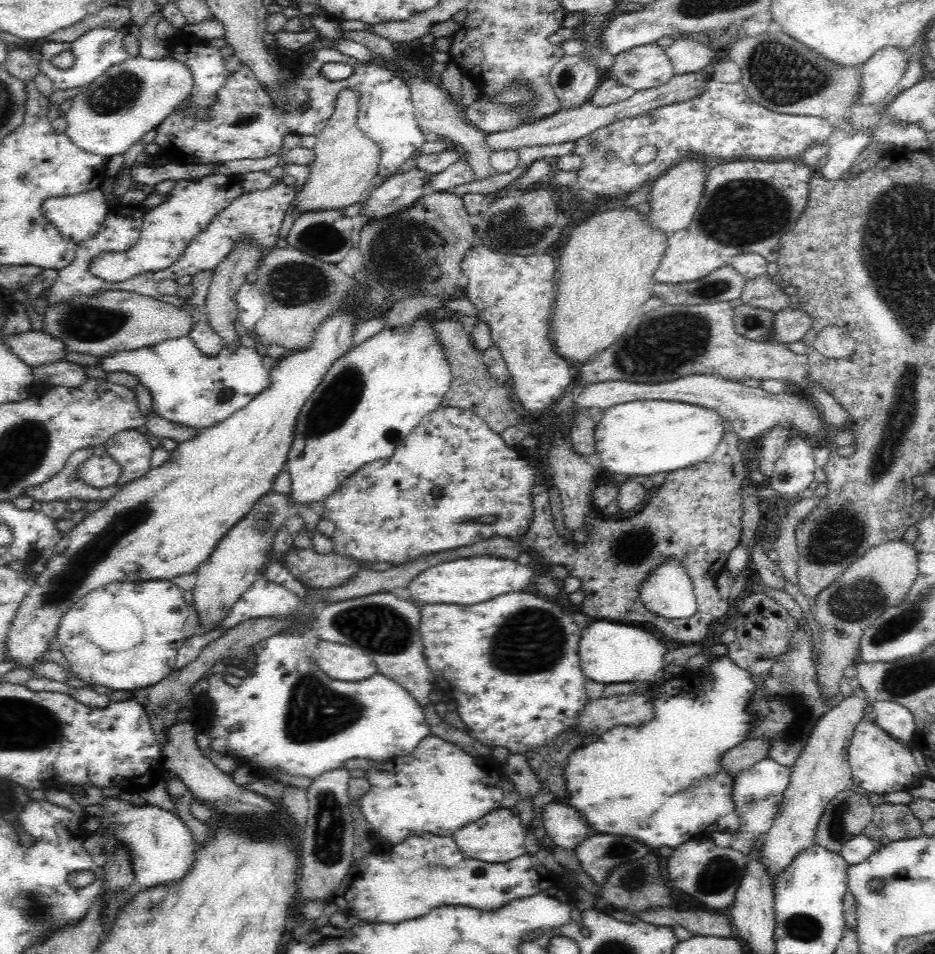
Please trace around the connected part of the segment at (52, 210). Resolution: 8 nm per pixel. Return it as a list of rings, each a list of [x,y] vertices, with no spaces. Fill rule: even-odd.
[[[100,189],[70,198],[48,198],[41,208],[42,214],[60,231],[62,237],[81,243],[95,237],[109,211],[108,199]]]

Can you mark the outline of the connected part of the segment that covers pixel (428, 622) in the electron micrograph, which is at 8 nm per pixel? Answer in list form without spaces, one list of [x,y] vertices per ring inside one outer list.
[[[519,592],[514,594],[504,594],[498,596],[490,602],[480,602],[476,606],[450,606],[450,604],[427,604],[419,607],[420,612],[420,636],[422,636],[422,655],[424,661],[428,662],[426,666],[432,675],[442,678],[450,686],[450,694],[456,699],[458,717],[464,722],[466,732],[476,742],[488,746],[488,748],[507,748],[510,754],[520,754],[526,756],[530,751],[540,746],[552,744],[563,732],[573,731],[577,722],[579,712],[586,706],[588,698],[584,689],[587,679],[580,666],[579,644],[582,631],[574,622],[568,611],[556,603],[546,601],[538,597],[535,592]]]

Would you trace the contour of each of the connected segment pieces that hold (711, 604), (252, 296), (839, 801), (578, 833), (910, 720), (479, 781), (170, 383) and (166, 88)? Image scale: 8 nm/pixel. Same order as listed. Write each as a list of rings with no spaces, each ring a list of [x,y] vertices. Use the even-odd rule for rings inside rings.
[[[726,431],[718,448],[712,456],[699,462],[697,465],[689,466],[674,472],[667,473],[666,480],[658,492],[646,500],[646,508],[640,508],[634,517],[621,521],[594,519],[592,529],[584,536],[577,538],[575,546],[566,540],[557,537],[554,528],[554,519],[551,514],[550,501],[548,499],[548,488],[546,486],[533,486],[530,492],[532,497],[532,522],[526,527],[521,543],[525,549],[534,549],[542,554],[544,560],[552,564],[562,564],[570,573],[570,577],[581,580],[581,590],[586,597],[580,605],[580,610],[588,616],[594,616],[598,620],[608,622],[622,622],[622,624],[648,624],[656,630],[658,636],[670,638],[676,642],[687,644],[700,643],[710,634],[710,626],[719,620],[720,616],[729,613],[729,600],[725,600],[719,594],[714,580],[725,568],[730,552],[741,542],[742,522],[742,479],[748,476],[750,465],[744,461],[741,451],[741,443],[738,435],[732,431]],[[676,557],[682,561],[682,565],[688,569],[696,599],[698,599],[698,612],[690,618],[666,619],[654,615],[644,608],[639,600],[638,584],[654,571],[667,559]]]
[[[246,283],[239,288],[235,296],[237,302],[238,322],[254,331],[256,323],[264,316],[266,303],[255,283]]]
[[[857,789],[840,791],[824,809],[822,820],[816,829],[816,844],[841,855],[843,844],[848,842],[850,837],[863,834],[866,825],[870,824],[873,818],[873,808],[867,794],[863,791]]]
[[[562,802],[546,805],[542,812],[545,834],[548,834],[556,845],[574,850],[588,838],[589,825],[578,812]]]
[[[878,701],[873,704],[873,720],[876,725],[896,738],[910,743],[914,736],[914,717],[900,703]]]
[[[431,734],[420,741],[414,752],[403,757],[394,757],[386,761],[386,764],[378,764],[366,770],[366,774],[370,780],[370,792],[366,792],[358,800],[356,810],[364,815],[370,838],[388,840],[388,843],[392,842],[392,846],[409,836],[422,833],[453,836],[459,828],[483,818],[484,814],[500,807],[502,802],[502,788],[490,783],[488,772],[476,763],[475,757]]]
[[[188,337],[168,339],[158,342],[156,345],[100,356],[98,366],[108,374],[110,372],[127,372],[136,376],[139,384],[150,391],[154,414],[170,422],[201,431],[242,410],[253,398],[256,398],[257,394],[268,388],[270,384],[269,371],[262,365],[262,359],[263,357],[255,349],[244,346],[238,347],[235,351],[223,347],[219,355],[208,358],[200,353],[200,349],[196,347],[192,338]]]
[[[130,56],[125,62],[108,68],[98,76],[84,92],[74,97],[71,108],[65,114],[68,128],[65,135],[81,150],[96,153],[109,158],[116,154],[124,154],[136,142],[151,130],[156,130],[182,102],[188,98],[193,88],[190,72],[175,60],[148,60]]]

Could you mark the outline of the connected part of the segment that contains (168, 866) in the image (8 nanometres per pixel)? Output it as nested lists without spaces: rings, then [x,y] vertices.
[[[104,798],[104,820],[101,826],[108,830],[117,842],[123,842],[131,858],[135,880],[144,889],[164,886],[186,876],[197,859],[197,844],[191,830],[177,815],[153,806],[133,806],[120,798]]]

